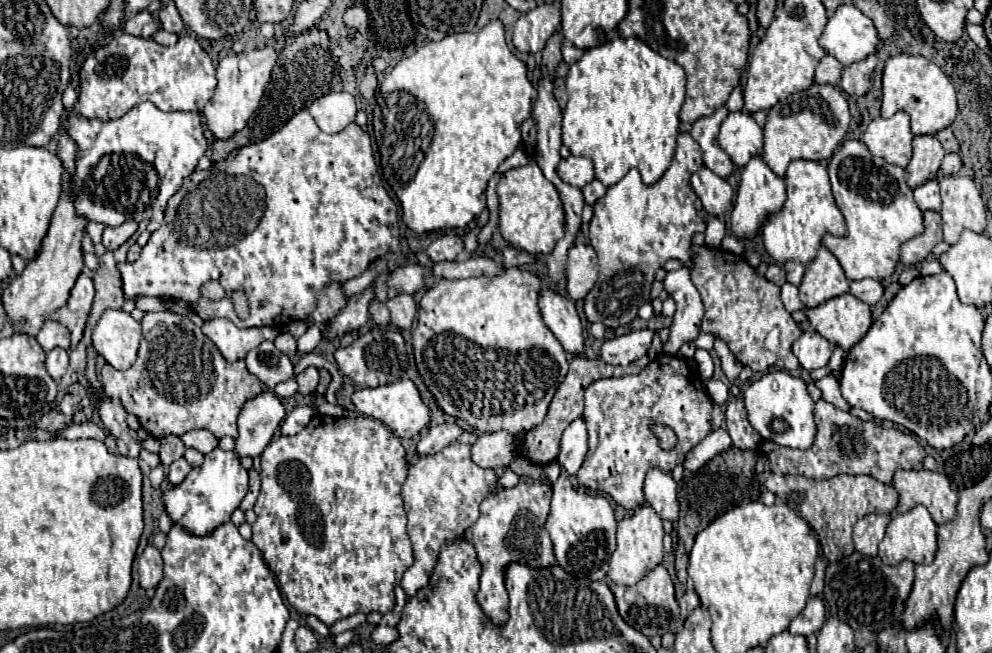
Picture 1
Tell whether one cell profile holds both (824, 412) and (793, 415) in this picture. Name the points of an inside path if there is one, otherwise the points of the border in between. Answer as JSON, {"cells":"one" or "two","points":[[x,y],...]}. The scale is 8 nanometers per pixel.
{"cells":"two","points":[[762,440],[774,441],[779,445],[792,447],[793,449],[810,449],[817,432],[814,420],[815,402]]}

